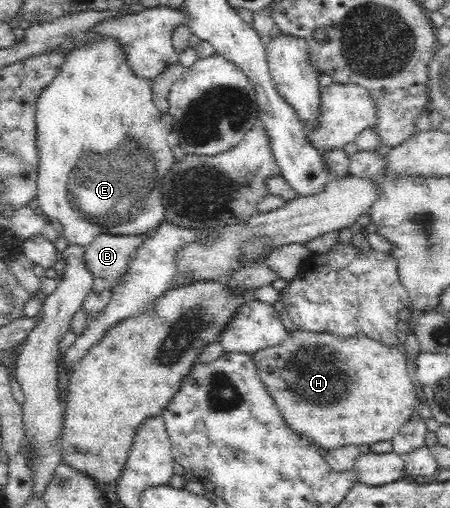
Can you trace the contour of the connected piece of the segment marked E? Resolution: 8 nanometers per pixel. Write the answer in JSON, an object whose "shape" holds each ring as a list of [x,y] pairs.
{"shape":[[[106,36],[100,37],[98,41],[86,41],[80,38],[76,49],[68,52],[66,63],[58,70],[54,80],[42,90],[42,94],[37,99],[35,109],[36,147],[38,147],[39,158],[37,195],[35,196],[38,202],[37,210],[49,216],[55,226],[59,226],[63,230],[62,238],[65,238],[68,243],[81,247],[88,246],[95,236],[138,236],[140,233],[153,230],[165,218],[165,206],[161,201],[161,192],[164,189],[163,182],[166,173],[175,158],[172,155],[172,147],[168,143],[170,133],[162,123],[162,115],[153,101],[151,81],[134,76],[129,66],[126,65],[126,54],[122,53],[118,41]]]}

